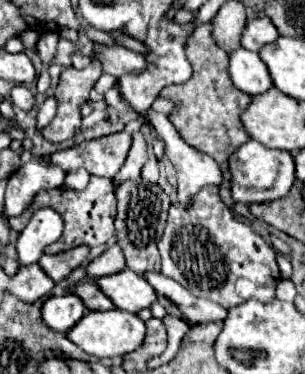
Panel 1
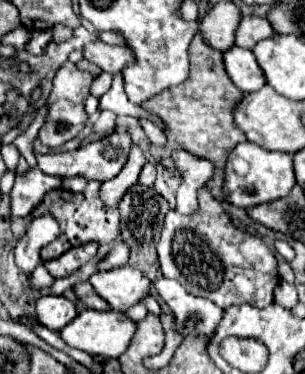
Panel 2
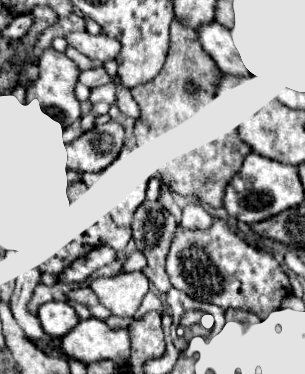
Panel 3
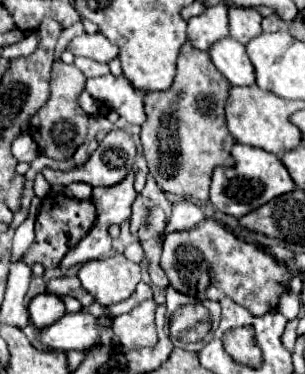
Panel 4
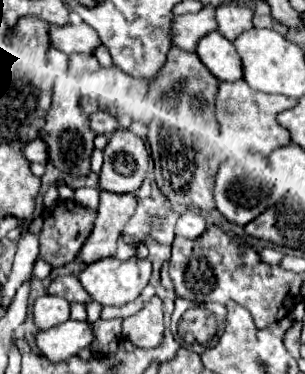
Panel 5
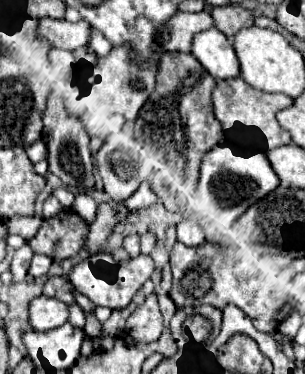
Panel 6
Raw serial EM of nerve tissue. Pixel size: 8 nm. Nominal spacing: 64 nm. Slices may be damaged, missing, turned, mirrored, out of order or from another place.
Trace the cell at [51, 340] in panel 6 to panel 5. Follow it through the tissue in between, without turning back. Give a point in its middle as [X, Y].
[61, 343]

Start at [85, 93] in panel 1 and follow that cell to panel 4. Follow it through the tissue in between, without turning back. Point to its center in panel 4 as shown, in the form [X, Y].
[61, 127]

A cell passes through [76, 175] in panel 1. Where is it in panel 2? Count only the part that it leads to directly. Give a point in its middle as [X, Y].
[76, 185]

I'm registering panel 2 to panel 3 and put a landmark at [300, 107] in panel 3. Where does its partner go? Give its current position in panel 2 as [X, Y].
[292, 97]

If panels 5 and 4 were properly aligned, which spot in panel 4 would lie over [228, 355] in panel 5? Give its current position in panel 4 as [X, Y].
[221, 352]

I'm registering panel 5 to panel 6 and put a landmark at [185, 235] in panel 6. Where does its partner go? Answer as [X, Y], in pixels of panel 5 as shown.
[187, 234]

